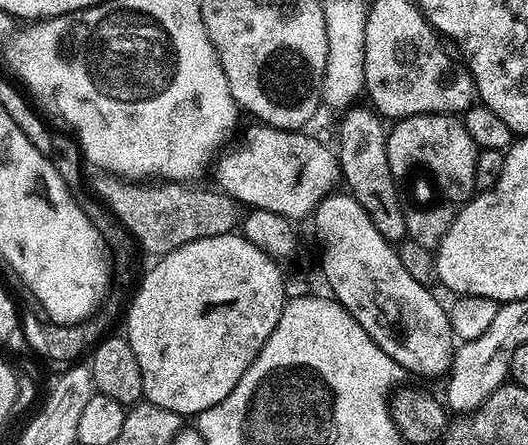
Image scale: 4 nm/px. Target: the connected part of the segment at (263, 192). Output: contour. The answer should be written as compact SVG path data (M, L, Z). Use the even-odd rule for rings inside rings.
M254 125L243 135L236 147L218 156L215 179L218 190L230 195L244 208L269 210L281 214L290 221L297 221L312 214L326 195L336 190L340 167L334 150L331 151L319 139L303 135L302 130L286 131L280 127Z

